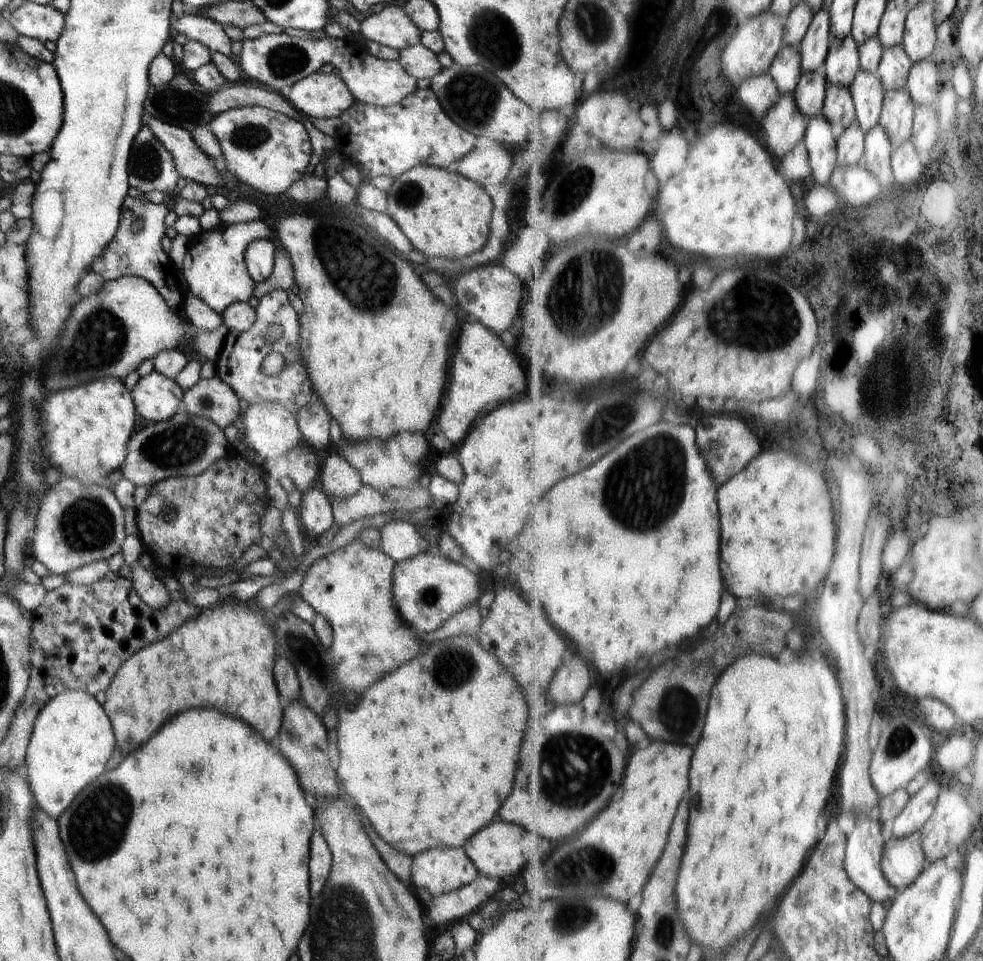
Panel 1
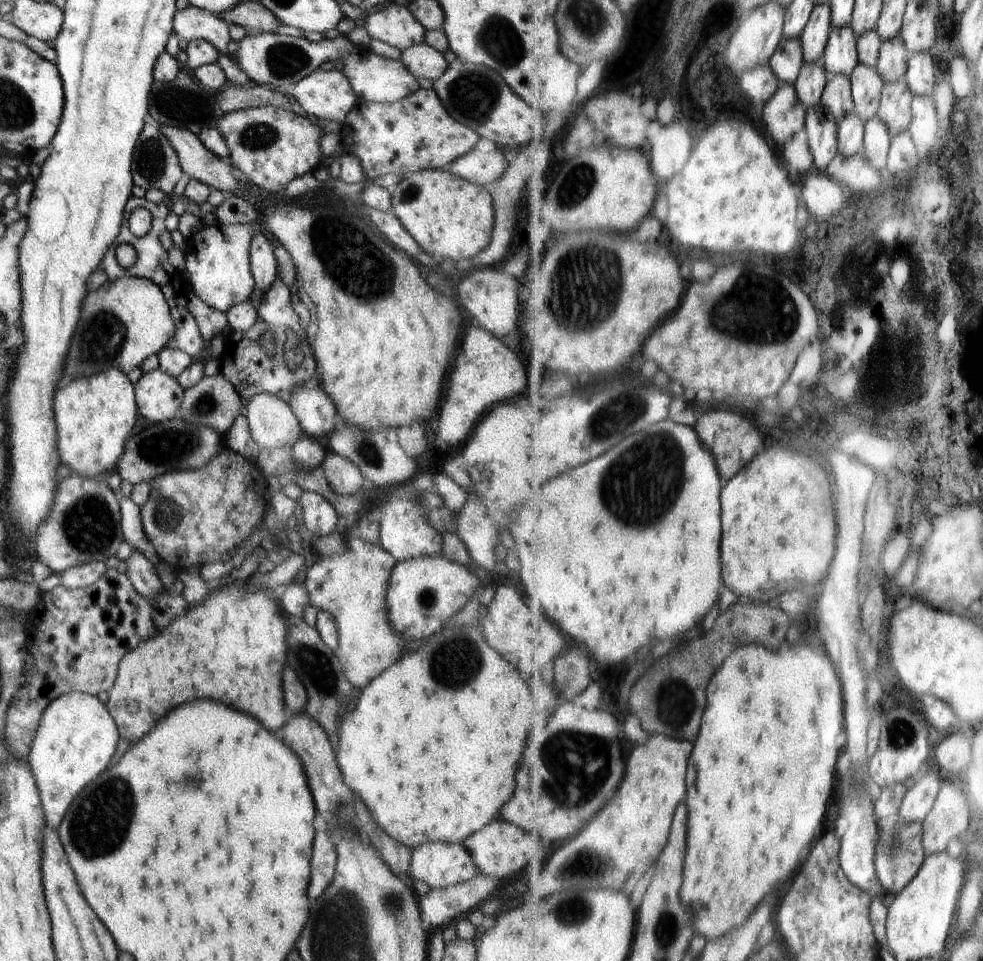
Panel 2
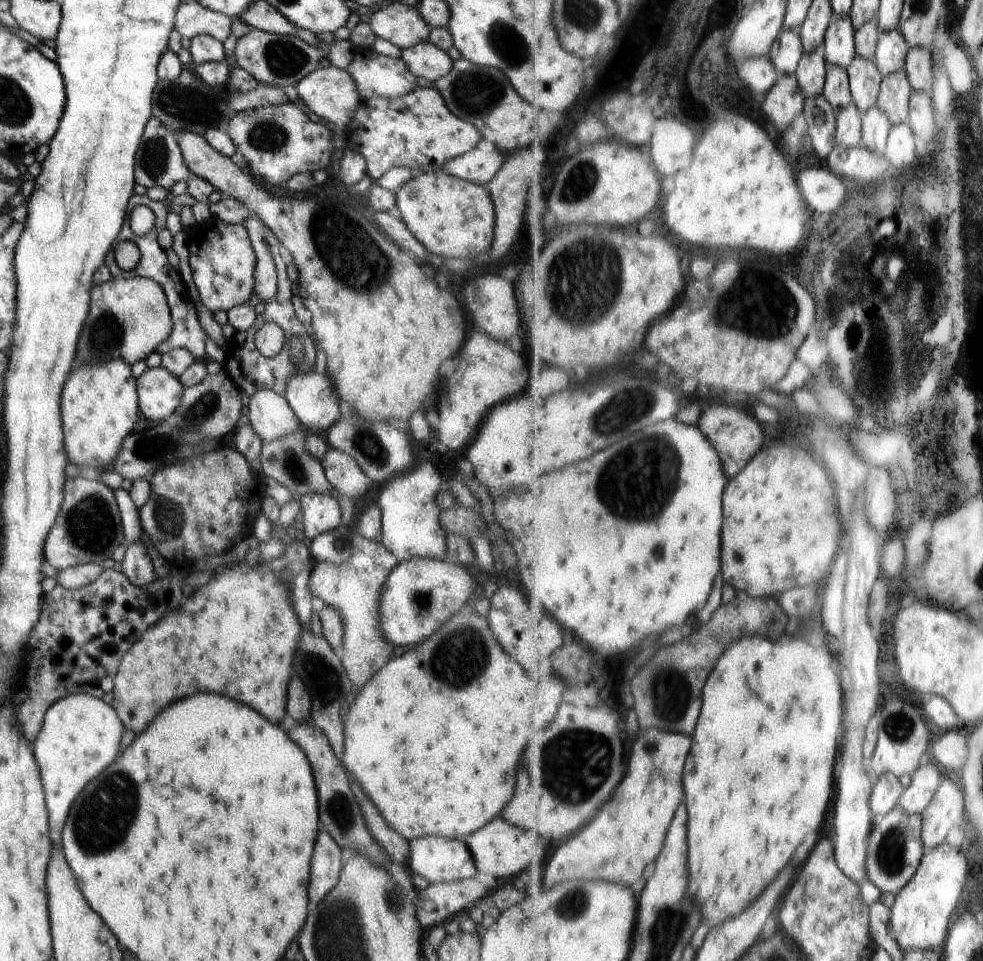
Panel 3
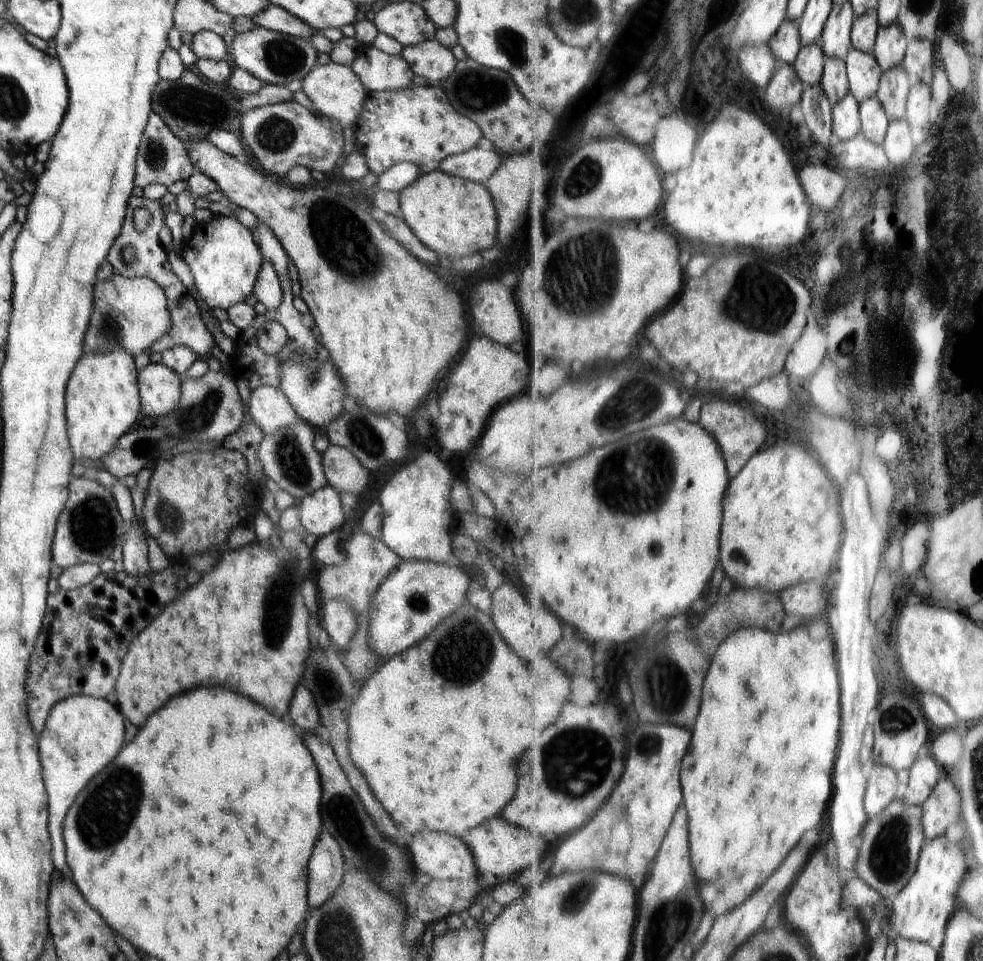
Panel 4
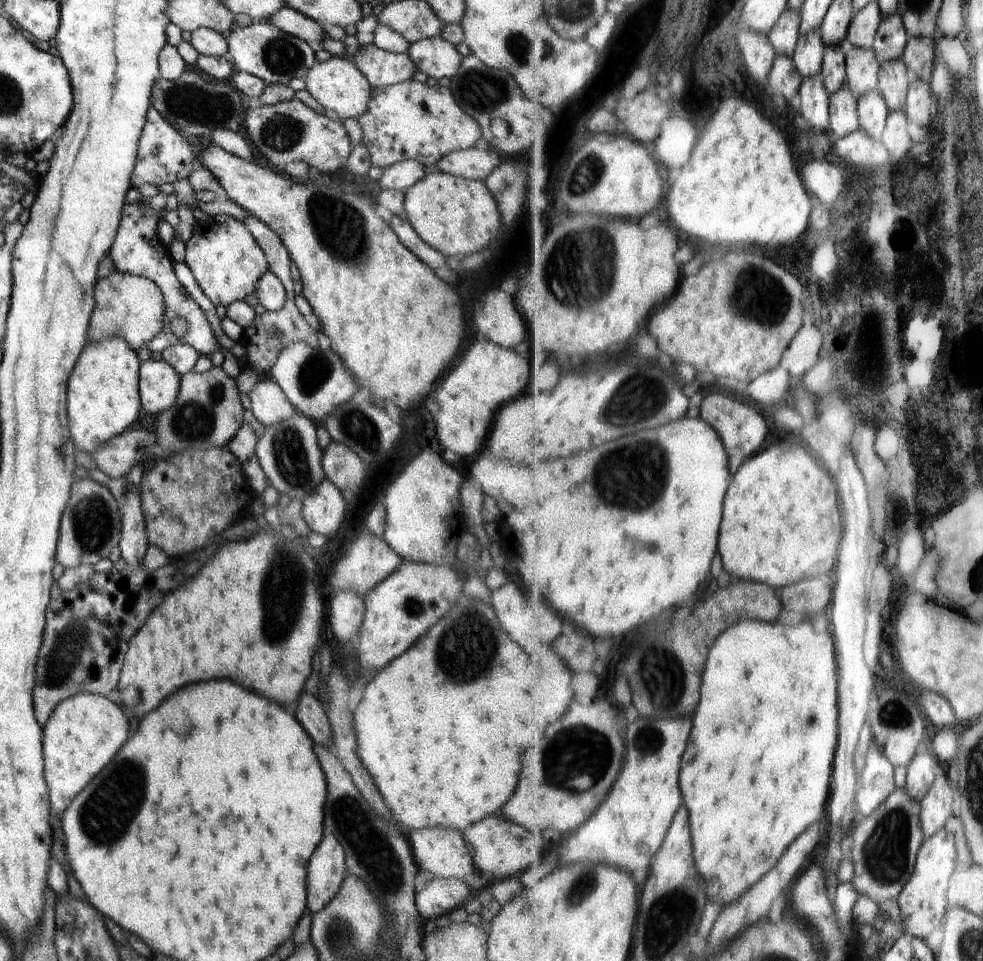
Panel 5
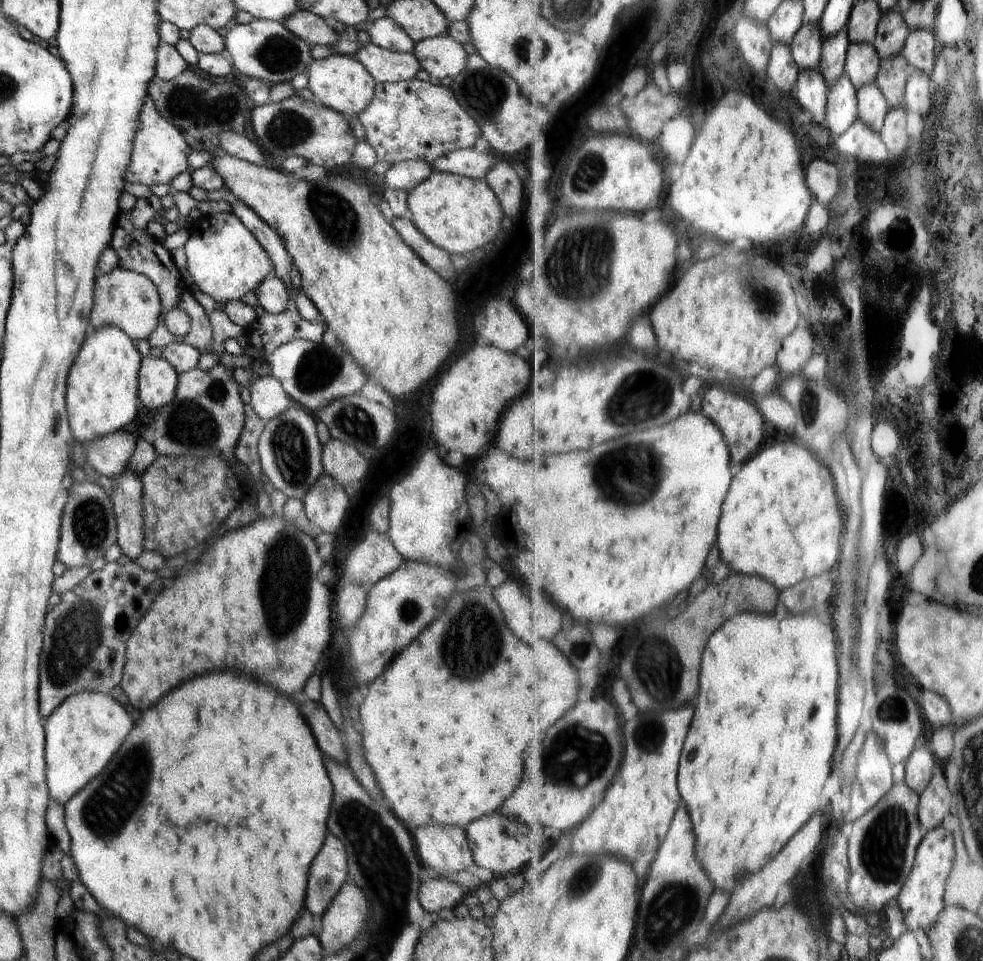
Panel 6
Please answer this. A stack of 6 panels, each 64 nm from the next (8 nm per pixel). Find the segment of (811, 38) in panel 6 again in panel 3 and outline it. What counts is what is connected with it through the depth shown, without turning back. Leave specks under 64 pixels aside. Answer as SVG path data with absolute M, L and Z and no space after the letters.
M817 50L814 54L805 52L797 75L806 98L822 96L828 79L828 63L824 51Z

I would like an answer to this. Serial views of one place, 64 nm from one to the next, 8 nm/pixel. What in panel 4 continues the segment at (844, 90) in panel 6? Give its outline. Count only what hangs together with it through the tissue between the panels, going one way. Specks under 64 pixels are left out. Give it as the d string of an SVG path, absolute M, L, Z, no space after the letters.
M850 93L834 106L835 136L838 140L854 140L863 132L861 104Z

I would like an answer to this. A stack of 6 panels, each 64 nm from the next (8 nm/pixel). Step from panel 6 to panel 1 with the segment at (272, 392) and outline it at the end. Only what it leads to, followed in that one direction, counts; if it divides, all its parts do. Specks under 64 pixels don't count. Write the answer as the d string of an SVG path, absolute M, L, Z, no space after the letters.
M256 402L241 417L249 446L266 460L280 458L302 442L297 418L278 402Z

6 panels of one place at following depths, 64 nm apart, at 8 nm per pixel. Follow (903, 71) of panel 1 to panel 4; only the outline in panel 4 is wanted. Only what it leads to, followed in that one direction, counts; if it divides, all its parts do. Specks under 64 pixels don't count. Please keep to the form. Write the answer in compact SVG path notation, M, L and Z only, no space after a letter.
M900 21L881 27L876 42L875 55L884 72L905 64L910 42Z

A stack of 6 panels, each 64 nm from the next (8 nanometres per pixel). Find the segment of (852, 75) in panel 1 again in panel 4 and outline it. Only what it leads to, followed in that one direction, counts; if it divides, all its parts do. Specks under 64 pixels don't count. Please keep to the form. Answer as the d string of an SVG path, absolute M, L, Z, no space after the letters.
M835 2L834 12L826 24L822 44L827 56L847 60L850 48L854 46L852 42L854 24L856 24L856 15L853 2L846 4Z

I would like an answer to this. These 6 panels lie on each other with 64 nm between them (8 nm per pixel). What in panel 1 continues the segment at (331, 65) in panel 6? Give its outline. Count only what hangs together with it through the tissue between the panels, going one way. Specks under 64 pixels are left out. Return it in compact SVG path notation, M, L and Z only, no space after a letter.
M313 72L287 88L283 95L302 114L312 118L338 118L355 101L341 76Z

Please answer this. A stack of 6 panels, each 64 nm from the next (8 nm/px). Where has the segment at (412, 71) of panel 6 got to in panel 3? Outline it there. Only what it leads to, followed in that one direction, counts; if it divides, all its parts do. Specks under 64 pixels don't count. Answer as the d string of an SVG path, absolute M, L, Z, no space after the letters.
M371 47L355 49L346 72L356 82L361 98L400 98L417 87L412 74L401 58L388 58Z

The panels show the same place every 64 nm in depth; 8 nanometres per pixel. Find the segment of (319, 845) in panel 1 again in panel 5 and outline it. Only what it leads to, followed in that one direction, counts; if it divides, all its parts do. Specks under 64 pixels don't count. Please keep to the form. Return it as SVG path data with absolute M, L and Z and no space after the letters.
M326 832L308 864L308 910L324 910L340 890L347 873L344 849Z

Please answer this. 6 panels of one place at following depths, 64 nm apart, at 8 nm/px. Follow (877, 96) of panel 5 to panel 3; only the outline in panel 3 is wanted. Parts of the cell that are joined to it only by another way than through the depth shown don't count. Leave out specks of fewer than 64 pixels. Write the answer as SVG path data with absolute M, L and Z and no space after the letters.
M880 105L872 106L866 114L863 114L865 147L886 156L892 127L892 122L888 120L886 112L880 108Z

